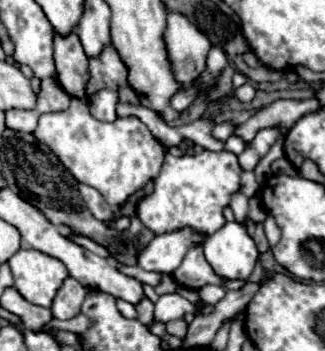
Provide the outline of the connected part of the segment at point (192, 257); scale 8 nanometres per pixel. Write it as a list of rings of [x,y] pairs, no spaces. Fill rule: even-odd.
[[[191,248],[191,252],[187,252],[187,256],[183,258],[181,266],[177,268],[177,282],[185,288],[193,288],[199,290],[205,284],[213,284],[213,272],[211,266],[207,264],[205,256],[203,256],[203,248]]]

